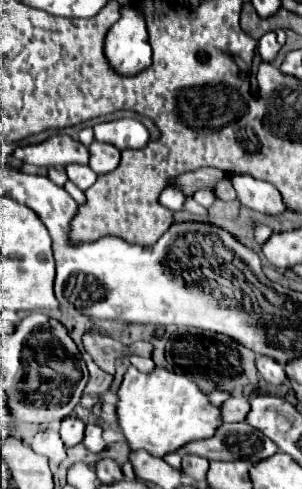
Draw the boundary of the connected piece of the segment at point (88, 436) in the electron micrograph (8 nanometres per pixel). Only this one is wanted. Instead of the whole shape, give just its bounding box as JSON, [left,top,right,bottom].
[82,425,106,453]

